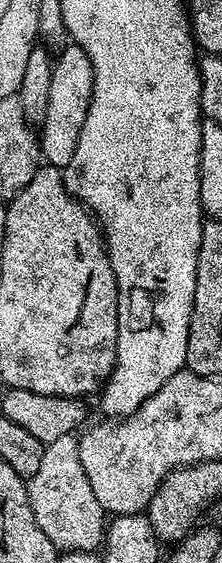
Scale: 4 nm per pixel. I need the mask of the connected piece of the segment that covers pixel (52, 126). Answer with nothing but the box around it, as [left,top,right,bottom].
[40,43,94,169]

